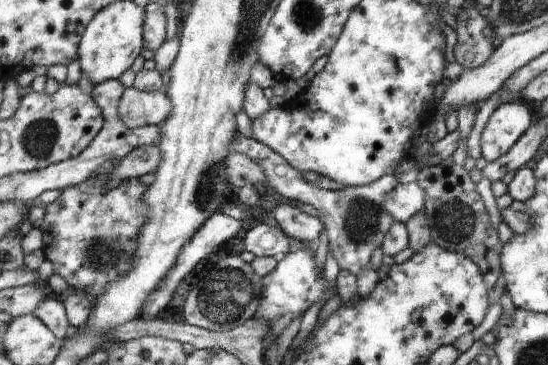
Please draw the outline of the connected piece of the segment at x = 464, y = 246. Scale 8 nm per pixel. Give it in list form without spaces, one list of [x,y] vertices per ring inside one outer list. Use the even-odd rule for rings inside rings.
[[[469,104],[455,112],[458,116],[458,132],[461,134],[461,144],[450,158],[437,165],[423,167],[417,176],[417,182],[425,192],[424,214],[430,229],[431,241],[440,248],[451,252],[461,252],[469,256],[479,266],[484,276],[484,284],[491,291],[502,274],[499,260],[498,233],[489,217],[481,196],[475,189],[475,184],[470,180],[463,163],[468,157],[467,138],[473,129],[480,104]]]

